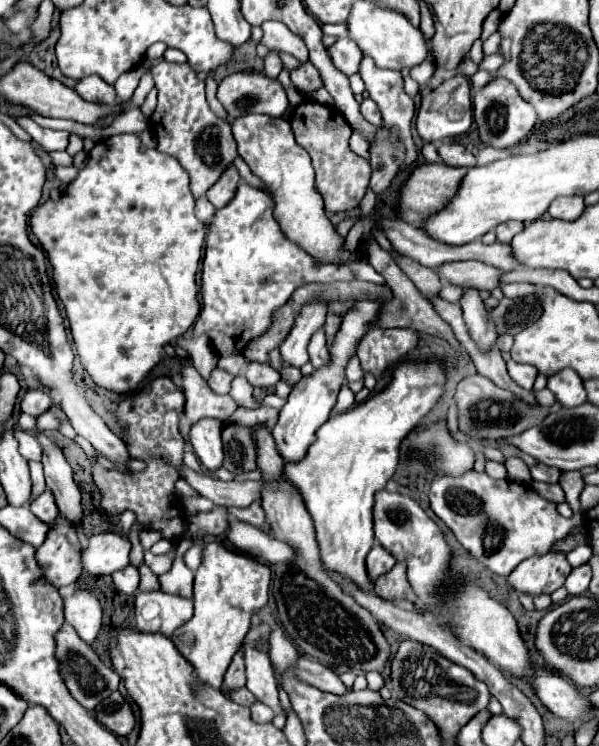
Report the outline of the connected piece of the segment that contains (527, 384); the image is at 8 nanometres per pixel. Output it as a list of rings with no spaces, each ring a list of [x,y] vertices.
[[[508,360],[508,374],[518,386],[522,386],[526,390],[532,390],[534,380],[536,380],[536,368],[532,368],[528,364],[518,364],[514,360]]]

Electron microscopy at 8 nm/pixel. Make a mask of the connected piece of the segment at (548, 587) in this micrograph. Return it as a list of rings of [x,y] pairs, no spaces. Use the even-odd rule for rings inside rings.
[[[546,552],[542,556],[526,558],[514,572],[510,572],[508,582],[526,594],[552,594],[560,588],[568,576],[572,566],[568,564],[564,554]]]

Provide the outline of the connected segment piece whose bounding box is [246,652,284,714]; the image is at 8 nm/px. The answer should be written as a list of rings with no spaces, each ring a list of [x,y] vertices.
[[[248,652],[246,654],[246,688],[266,706],[270,706],[276,714],[284,714],[278,690],[276,690],[276,678],[272,672],[270,658],[262,652]]]

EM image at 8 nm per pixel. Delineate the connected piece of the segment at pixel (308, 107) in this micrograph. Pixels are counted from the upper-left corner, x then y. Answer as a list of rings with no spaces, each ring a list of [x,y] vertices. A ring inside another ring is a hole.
[[[306,100],[294,108],[290,126],[296,134],[296,142],[304,146],[304,150],[312,158],[312,166],[316,170],[316,188],[324,196],[324,208],[332,212],[352,210],[360,204],[368,182],[370,182],[370,164],[366,158],[354,154],[350,150],[350,134],[346,118],[332,104],[320,104]]]

